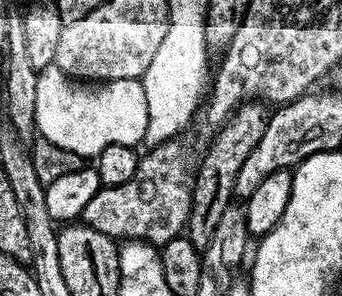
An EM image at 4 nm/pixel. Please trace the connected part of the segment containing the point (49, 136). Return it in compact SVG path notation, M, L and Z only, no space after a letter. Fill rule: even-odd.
M57 64L39 69L36 132L54 146L66 146L74 154L95 158L106 146L139 145L146 134L146 90L140 80L105 80L88 83L73 80Z

